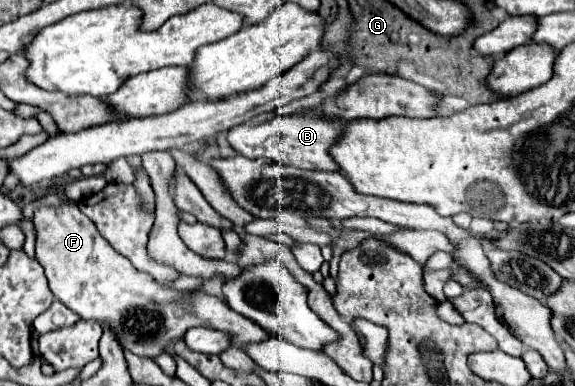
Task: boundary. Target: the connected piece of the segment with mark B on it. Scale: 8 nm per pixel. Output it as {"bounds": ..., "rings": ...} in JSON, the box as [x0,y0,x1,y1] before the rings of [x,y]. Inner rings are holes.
{"bounds":[226,113,340,171],"rings":[[[304,113],[304,115],[278,115],[272,121],[260,125],[240,125],[230,129],[226,137],[232,149],[244,157],[256,159],[266,157],[278,161],[282,165],[292,165],[300,169],[330,169],[336,171],[338,165],[328,155],[328,147],[340,135],[338,125],[330,125],[320,113]]]}

